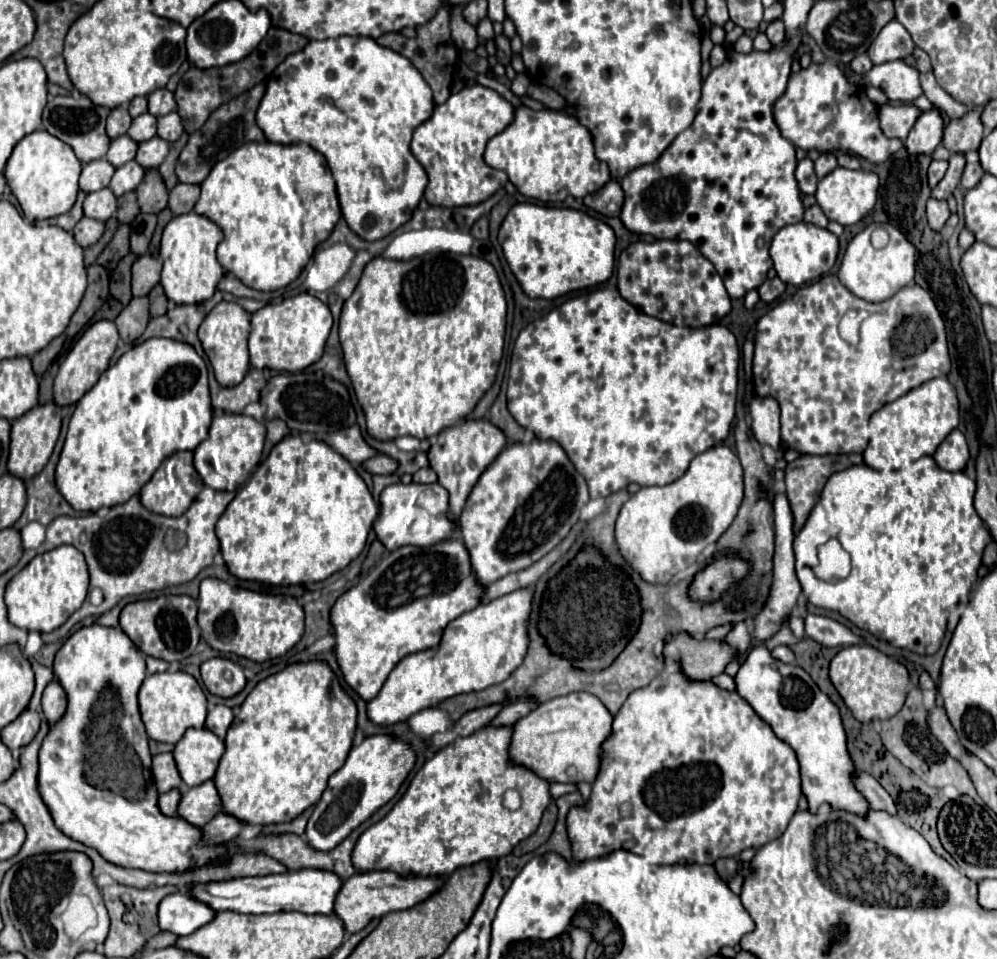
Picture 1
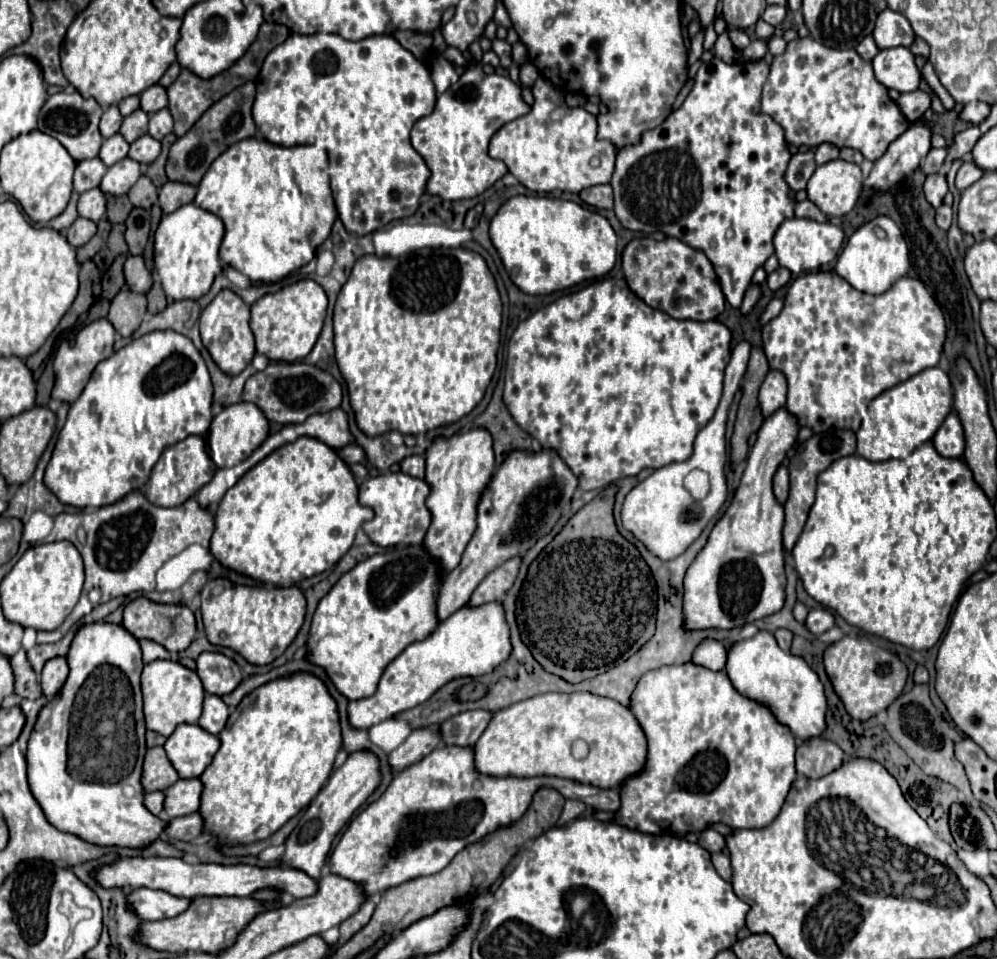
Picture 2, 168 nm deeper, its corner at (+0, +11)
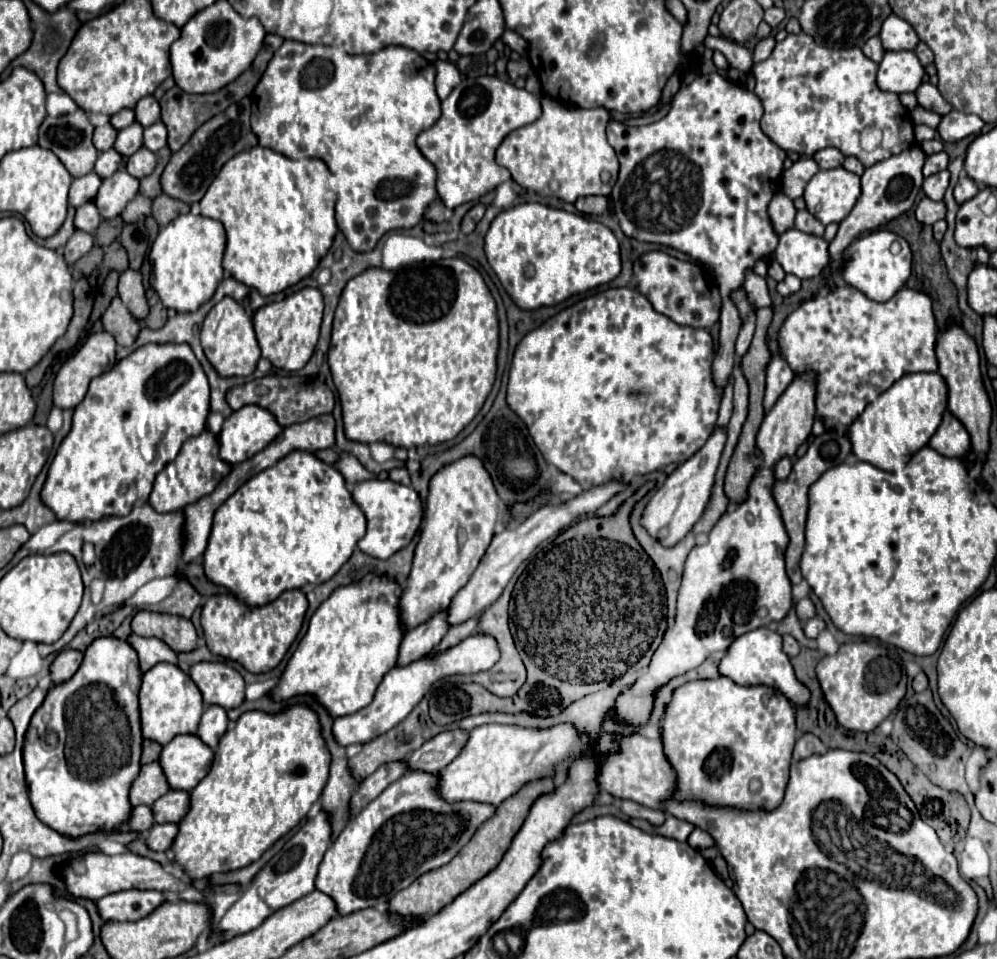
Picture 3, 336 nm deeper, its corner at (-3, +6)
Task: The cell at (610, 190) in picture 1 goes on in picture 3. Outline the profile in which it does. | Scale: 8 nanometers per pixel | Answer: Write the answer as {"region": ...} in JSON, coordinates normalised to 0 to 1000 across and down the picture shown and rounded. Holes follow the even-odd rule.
{"region":[[[585,204],[577,211],[577,217],[585,223],[605,223],[611,217],[609,204]]]}

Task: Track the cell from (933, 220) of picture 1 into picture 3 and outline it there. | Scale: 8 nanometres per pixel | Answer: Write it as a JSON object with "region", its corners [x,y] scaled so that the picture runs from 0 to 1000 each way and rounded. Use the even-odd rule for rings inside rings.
{"region":[[[946,177],[946,179],[942,179],[942,181],[936,181],[936,184],[928,186],[928,190],[926,190],[928,202],[930,202],[934,209],[940,209],[940,211],[946,209],[950,194],[952,194],[952,179],[950,179],[950,177]]]}

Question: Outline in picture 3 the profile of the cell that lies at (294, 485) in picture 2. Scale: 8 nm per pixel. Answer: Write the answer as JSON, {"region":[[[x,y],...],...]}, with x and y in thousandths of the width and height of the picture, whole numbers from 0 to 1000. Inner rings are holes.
{"region":[[[294,469],[276,486],[256,494],[218,530],[204,590],[212,607],[228,611],[250,632],[264,632],[280,624],[286,615],[330,605],[352,582],[366,553],[368,540],[346,509],[344,494],[312,471]]]}

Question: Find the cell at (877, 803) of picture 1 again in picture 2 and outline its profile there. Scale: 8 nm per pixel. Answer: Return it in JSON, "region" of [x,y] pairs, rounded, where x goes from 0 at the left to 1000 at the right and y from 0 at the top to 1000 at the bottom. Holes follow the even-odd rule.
{"region":[[[824,769],[804,773],[798,781],[798,804],[806,810],[826,810],[847,794],[847,783]]]}

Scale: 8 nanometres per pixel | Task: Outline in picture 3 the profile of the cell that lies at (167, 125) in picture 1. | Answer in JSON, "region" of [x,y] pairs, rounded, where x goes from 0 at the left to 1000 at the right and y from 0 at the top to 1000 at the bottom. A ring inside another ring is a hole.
{"region":[[[161,125],[145,133],[143,152],[153,156],[153,158],[159,158],[163,152],[168,152],[168,133],[165,133],[165,129]]]}

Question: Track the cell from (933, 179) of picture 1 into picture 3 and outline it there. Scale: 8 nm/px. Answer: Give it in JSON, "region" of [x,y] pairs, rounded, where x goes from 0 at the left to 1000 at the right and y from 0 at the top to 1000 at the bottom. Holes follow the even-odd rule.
{"region":[[[948,158],[930,163],[928,173],[926,173],[926,184],[930,186],[930,184],[934,184],[934,181],[940,181],[942,177],[950,177],[950,169],[952,169],[952,165],[950,165]]]}

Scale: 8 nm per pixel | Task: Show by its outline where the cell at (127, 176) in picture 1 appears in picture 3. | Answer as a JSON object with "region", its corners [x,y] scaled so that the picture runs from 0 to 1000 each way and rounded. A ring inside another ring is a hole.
{"region":[[[117,177],[111,186],[103,188],[95,204],[95,213],[103,227],[115,227],[135,206],[137,200],[139,200],[139,188],[127,181],[127,177]]]}

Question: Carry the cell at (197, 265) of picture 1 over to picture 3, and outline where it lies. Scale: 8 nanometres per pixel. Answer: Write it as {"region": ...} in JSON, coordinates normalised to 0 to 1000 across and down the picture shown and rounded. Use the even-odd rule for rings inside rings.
{"region":[[[190,221],[163,236],[149,263],[153,273],[151,298],[157,302],[161,315],[168,321],[176,321],[178,325],[194,325],[202,317],[210,315],[224,290],[224,263],[226,240],[220,229],[196,225]]]}

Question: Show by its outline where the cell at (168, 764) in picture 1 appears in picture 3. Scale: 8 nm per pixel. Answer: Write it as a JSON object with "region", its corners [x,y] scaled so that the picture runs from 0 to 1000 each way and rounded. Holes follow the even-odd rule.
{"region":[[[151,795],[151,797],[141,799],[141,805],[131,820],[129,832],[131,832],[133,840],[139,840],[139,838],[151,840],[157,832],[161,832],[168,826],[170,826],[170,815],[165,811],[161,797]]]}

